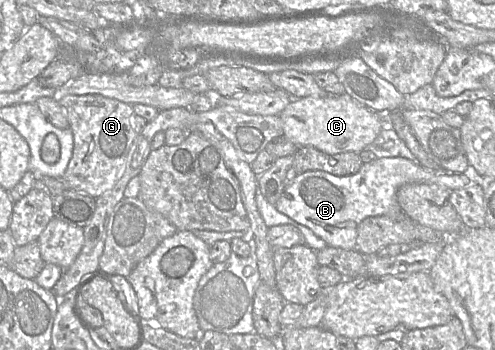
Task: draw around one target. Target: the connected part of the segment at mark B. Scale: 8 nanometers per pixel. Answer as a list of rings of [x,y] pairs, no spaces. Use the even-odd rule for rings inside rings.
[[[384,157],[363,163],[360,170],[352,175],[336,176],[321,170],[306,171],[297,174],[286,187],[275,208],[311,229],[328,246],[355,250],[357,228],[363,219],[381,215],[404,218],[405,213],[397,201],[397,191],[408,183],[432,183],[453,191],[472,183],[472,170],[469,164],[465,173],[448,173],[426,169],[416,160]]]

